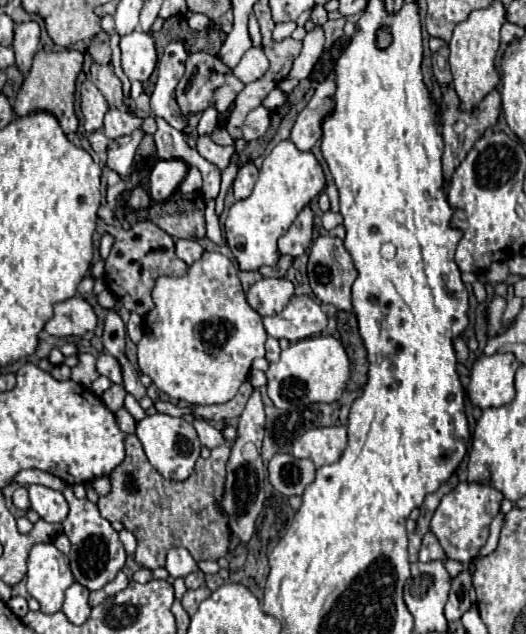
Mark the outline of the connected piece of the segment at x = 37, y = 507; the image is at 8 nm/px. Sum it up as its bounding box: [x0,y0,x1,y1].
[29,486,69,522]

